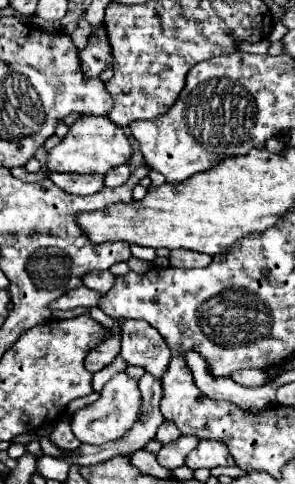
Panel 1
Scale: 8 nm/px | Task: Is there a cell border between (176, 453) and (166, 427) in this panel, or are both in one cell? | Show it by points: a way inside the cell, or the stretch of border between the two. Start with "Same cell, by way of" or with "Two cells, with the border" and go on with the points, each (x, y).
Two cells, with the border (163, 446), (172, 444), (174, 441), (179, 440), (181, 435)

